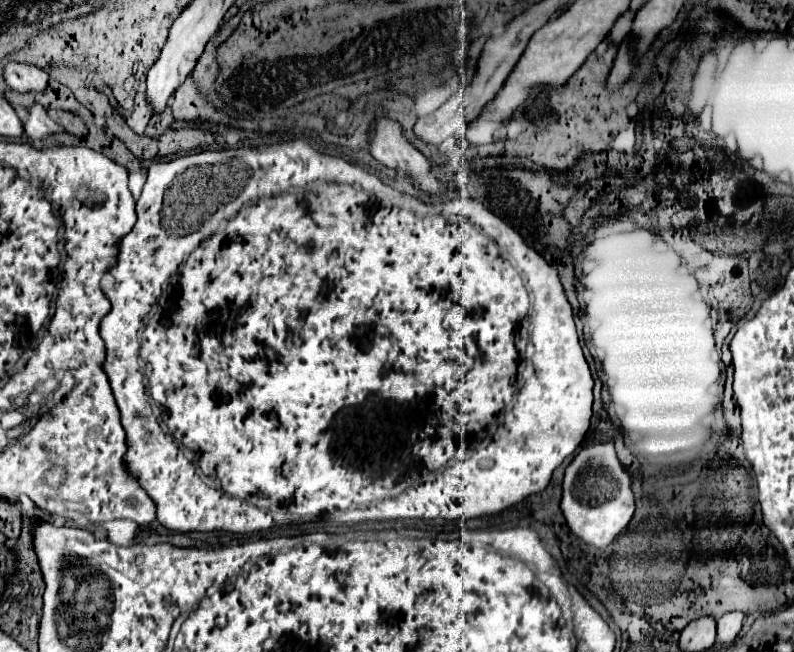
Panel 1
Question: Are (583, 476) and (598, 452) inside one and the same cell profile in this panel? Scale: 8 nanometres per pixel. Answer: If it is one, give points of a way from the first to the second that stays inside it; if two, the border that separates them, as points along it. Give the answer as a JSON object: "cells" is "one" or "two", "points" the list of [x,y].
{"cells":"one","points":[[595,467]]}

